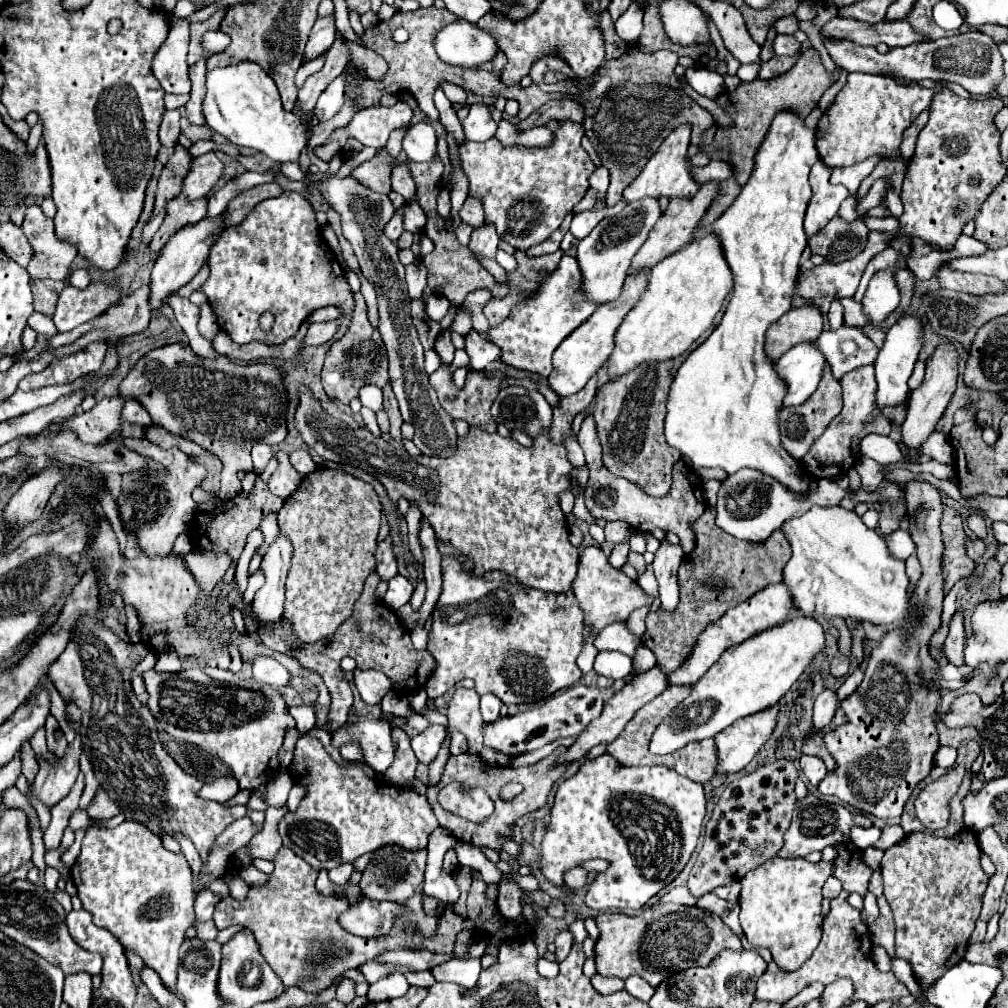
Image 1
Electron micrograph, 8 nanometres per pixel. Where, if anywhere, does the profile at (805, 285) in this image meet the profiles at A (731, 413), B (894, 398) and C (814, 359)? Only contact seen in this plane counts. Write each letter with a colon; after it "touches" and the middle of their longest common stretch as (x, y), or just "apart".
A: touches (795, 283)
B: apart
C: apart

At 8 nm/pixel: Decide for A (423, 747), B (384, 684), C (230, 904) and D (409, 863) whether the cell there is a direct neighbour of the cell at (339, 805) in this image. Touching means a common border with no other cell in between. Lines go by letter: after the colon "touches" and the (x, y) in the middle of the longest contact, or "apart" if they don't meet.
A: apart
B: apart
C: touches (301, 858)
D: touches (400, 846)

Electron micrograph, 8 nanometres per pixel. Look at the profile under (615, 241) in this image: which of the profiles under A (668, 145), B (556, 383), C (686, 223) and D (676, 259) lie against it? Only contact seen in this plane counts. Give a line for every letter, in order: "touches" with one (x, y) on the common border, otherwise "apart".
A: touches (641, 198)
B: touches (616, 297)
C: touches (642, 245)
D: apart

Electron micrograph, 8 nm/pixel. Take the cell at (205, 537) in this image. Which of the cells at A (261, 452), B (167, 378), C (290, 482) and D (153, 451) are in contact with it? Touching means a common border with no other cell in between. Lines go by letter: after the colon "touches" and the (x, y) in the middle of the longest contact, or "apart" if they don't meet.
A: touches (266, 465)
B: touches (233, 496)
C: touches (269, 478)
D: touches (193, 518)

